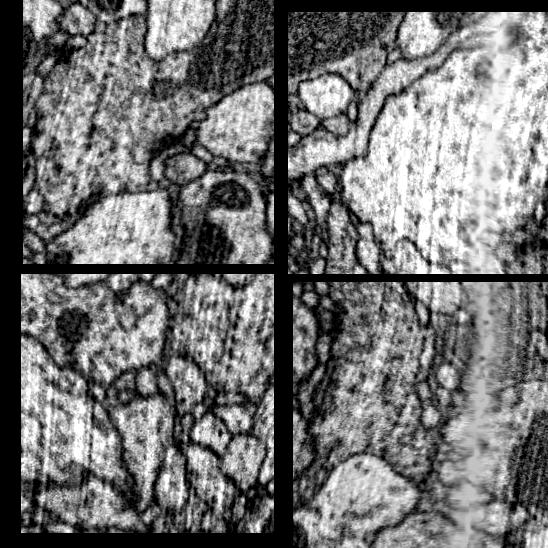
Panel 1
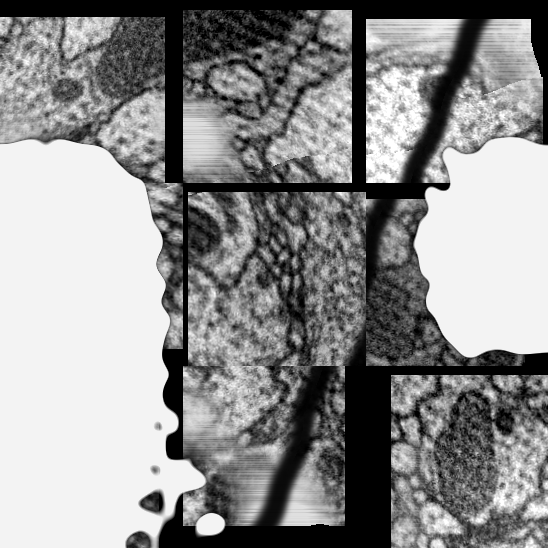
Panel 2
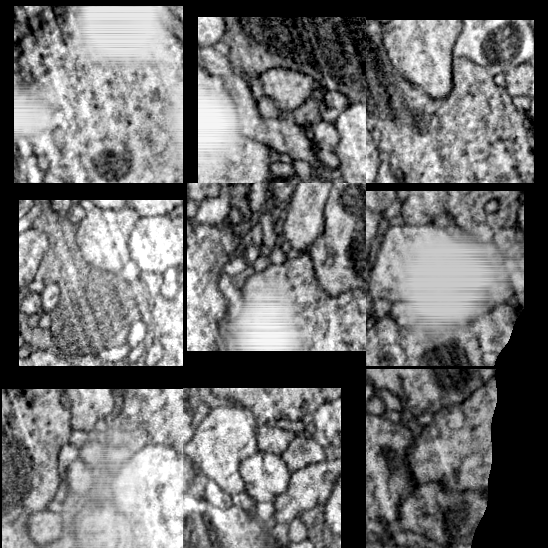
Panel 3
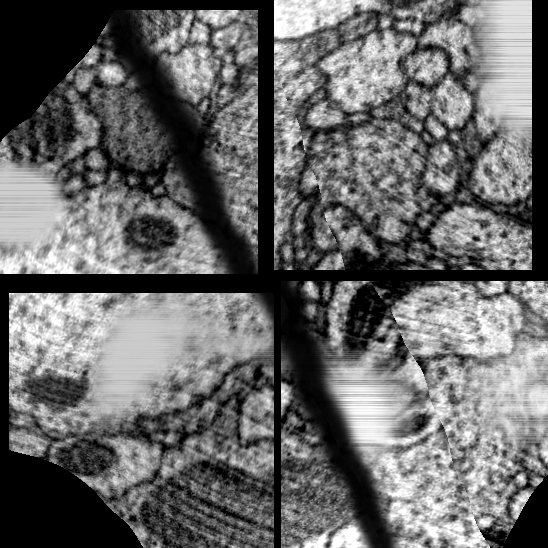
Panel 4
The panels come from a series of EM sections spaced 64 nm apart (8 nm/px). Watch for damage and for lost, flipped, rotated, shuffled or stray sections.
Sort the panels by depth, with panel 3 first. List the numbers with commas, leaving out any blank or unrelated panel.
3, 1, 2, 4

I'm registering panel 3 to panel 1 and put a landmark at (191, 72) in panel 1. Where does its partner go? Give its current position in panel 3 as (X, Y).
(397, 100)

